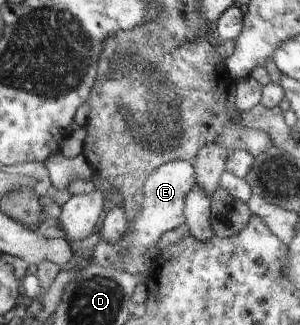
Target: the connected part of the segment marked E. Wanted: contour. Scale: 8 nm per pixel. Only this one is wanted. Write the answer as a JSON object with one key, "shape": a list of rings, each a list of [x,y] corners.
{"shape":[[[194,159],[177,160],[160,165],[155,172],[145,180],[143,187],[143,199],[141,200],[141,213],[128,225],[128,231],[119,243],[107,243],[99,240],[93,249],[92,261],[101,267],[113,267],[127,273],[146,274],[151,270],[147,261],[147,251],[155,245],[167,231],[177,229],[186,223],[184,204],[187,202],[188,193],[196,184],[196,171]]]}

